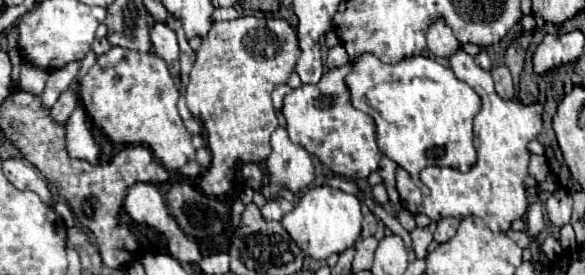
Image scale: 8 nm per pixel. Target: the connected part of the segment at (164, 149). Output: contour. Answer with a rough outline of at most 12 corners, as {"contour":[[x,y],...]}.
{"contour":[[121,46],[81,98],[115,144],[167,170],[195,160],[177,84],[157,54]]}

